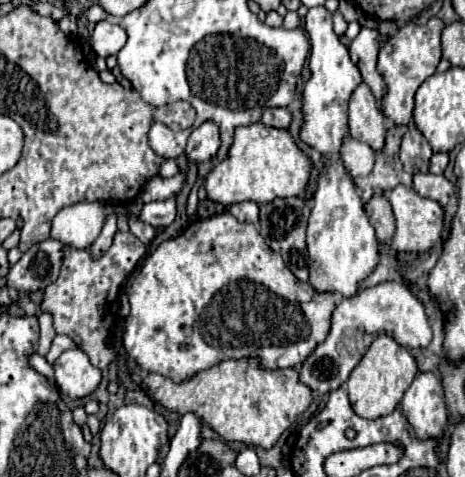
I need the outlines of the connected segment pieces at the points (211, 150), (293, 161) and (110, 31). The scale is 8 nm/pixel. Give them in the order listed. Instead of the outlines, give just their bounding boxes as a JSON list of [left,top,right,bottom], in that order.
[[186,120,220,162],[204,122,310,206],[92,20,126,58]]

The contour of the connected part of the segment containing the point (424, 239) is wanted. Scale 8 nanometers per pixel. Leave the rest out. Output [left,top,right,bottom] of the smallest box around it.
[388,186,444,254]

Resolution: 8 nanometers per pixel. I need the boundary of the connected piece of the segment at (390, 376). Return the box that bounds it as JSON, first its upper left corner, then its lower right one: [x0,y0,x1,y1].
[346,334,418,420]

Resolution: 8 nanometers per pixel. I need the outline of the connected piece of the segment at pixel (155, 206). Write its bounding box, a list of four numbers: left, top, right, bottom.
[140,196,176,228]

